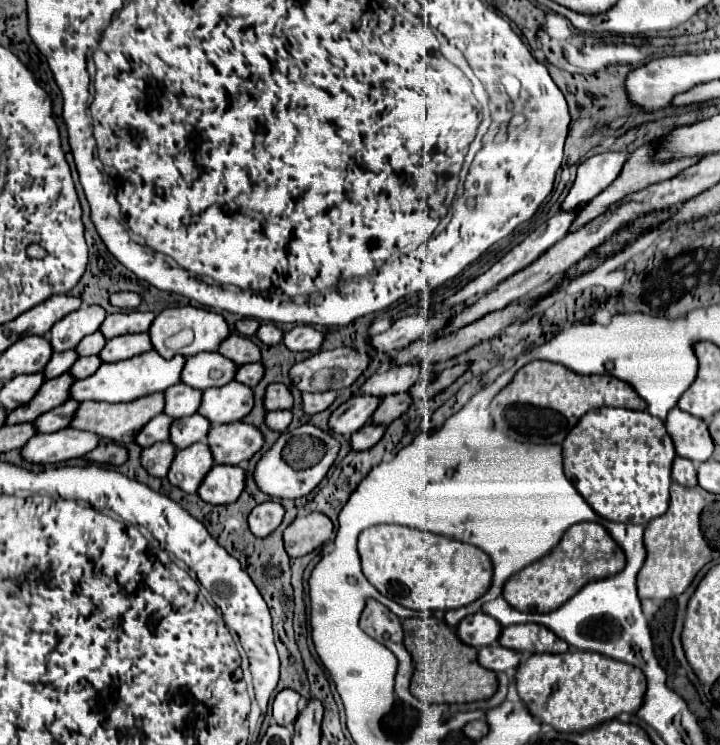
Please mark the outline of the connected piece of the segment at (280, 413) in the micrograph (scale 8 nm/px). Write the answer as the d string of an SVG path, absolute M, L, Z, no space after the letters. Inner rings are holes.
M277 410L277 412L267 412L265 416L265 422L271 430L277 430L277 432L285 432L287 426L291 424L293 420L293 412L291 410Z

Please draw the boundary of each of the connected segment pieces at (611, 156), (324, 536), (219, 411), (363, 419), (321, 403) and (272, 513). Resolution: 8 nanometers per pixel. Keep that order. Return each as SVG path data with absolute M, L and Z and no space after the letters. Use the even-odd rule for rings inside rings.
M607 152L591 156L585 162L581 162L577 168L575 184L569 190L561 208L571 210L575 206L591 202L593 196L603 192L619 176L625 160L627 160L625 152Z
M323 512L297 516L285 530L285 550L291 558L305 556L323 546L333 534L333 522Z
M233 380L221 388L207 388L199 414L209 418L211 424L239 422L253 410L253 402L253 390Z
M357 394L353 398L349 398L345 404L341 404L329 418L329 430L333 434L353 434L359 428L363 428L373 412L377 410L377 406L381 404L381 398L377 396L365 396L365 394Z
M327 390L327 392L317 392L317 394L303 394L303 410L307 414L317 414L327 410L337 398L335 390Z
M267 500L267 502L263 502L251 510L249 528L255 536L265 538L281 524L283 516L285 516L283 504L277 500Z

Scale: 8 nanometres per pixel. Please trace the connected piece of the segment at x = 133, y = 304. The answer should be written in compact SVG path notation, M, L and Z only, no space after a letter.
M115 292L115 294L111 294L109 300L117 308L129 308L129 310L133 310L133 308L137 308L141 304L143 298L137 292Z

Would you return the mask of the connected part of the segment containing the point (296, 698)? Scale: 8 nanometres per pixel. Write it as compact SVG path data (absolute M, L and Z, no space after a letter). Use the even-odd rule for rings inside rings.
M291 688L281 690L273 700L273 720L277 724L291 726L299 714L299 710L301 710L301 694Z

